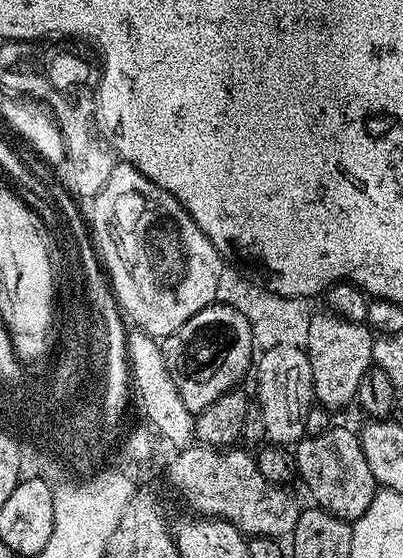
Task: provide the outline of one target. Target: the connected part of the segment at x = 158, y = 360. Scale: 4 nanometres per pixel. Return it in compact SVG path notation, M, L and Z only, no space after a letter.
M139 328L129 329L127 340L128 363L131 366L131 389L134 391L135 400L137 398L140 401L141 412L148 417L149 424L147 425L153 431L160 430L161 436L172 445L172 448L193 445L196 429L194 412L186 408L178 388L174 388L174 380L170 380L163 345L157 339L151 338L145 330Z

